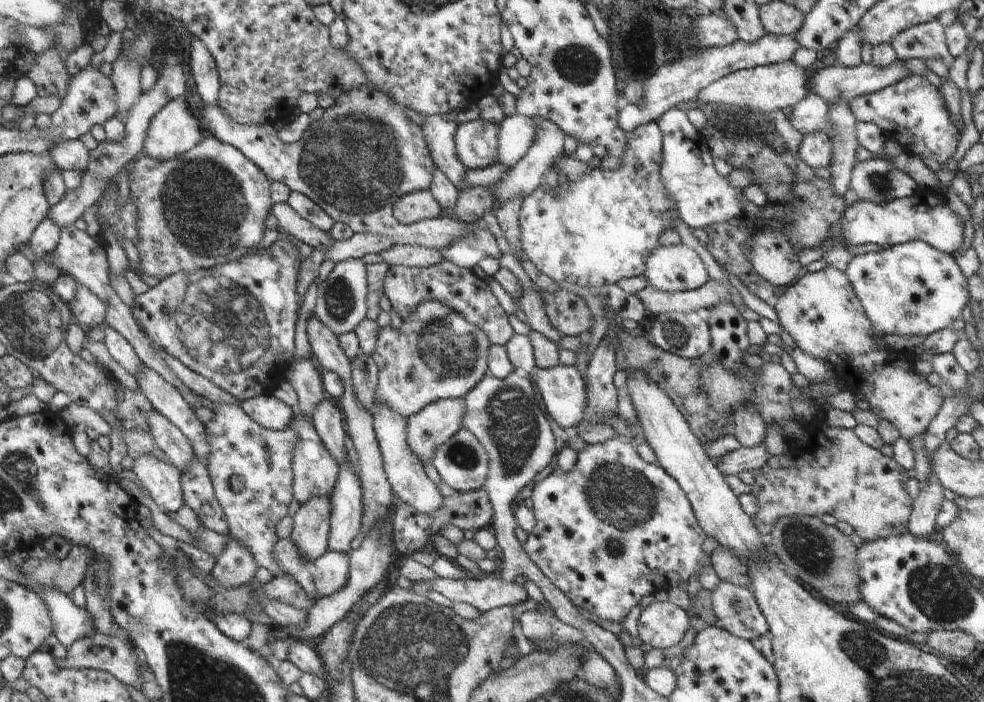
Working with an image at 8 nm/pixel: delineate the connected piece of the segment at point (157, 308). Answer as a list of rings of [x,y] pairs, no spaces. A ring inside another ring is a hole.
[[[280,234],[278,240],[262,252],[254,250],[238,260],[216,264],[209,269],[177,272],[163,278],[156,286],[134,297],[131,313],[154,347],[162,349],[241,402],[255,396],[272,395],[284,381],[294,356],[299,309],[296,281],[301,262],[296,248]]]

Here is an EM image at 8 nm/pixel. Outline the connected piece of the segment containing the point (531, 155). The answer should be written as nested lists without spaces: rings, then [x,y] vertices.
[[[533,117],[536,130],[533,143],[528,152],[507,172],[506,178],[491,188],[498,203],[514,198],[515,196],[529,195],[535,188],[538,188],[544,182],[543,174],[550,171],[554,165],[554,160],[558,160],[565,152],[564,140],[565,133],[550,120],[544,120],[542,117]]]

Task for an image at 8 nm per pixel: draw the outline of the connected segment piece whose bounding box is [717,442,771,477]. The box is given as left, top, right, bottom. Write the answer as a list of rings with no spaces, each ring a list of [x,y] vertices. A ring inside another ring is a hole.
[[[764,442],[751,449],[741,446],[739,449],[721,456],[717,467],[723,476],[734,475],[738,477],[738,474],[743,470],[752,473],[753,470],[757,471],[762,468],[768,457],[771,456],[766,453]]]

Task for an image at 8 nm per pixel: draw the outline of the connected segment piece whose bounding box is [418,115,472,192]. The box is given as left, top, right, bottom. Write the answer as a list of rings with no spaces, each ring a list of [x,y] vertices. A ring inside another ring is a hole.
[[[424,115],[426,121],[418,125],[424,133],[430,156],[438,167],[457,188],[458,192],[464,191],[469,186],[466,181],[466,166],[459,159],[455,132],[457,124],[454,121],[447,121],[441,115]]]

